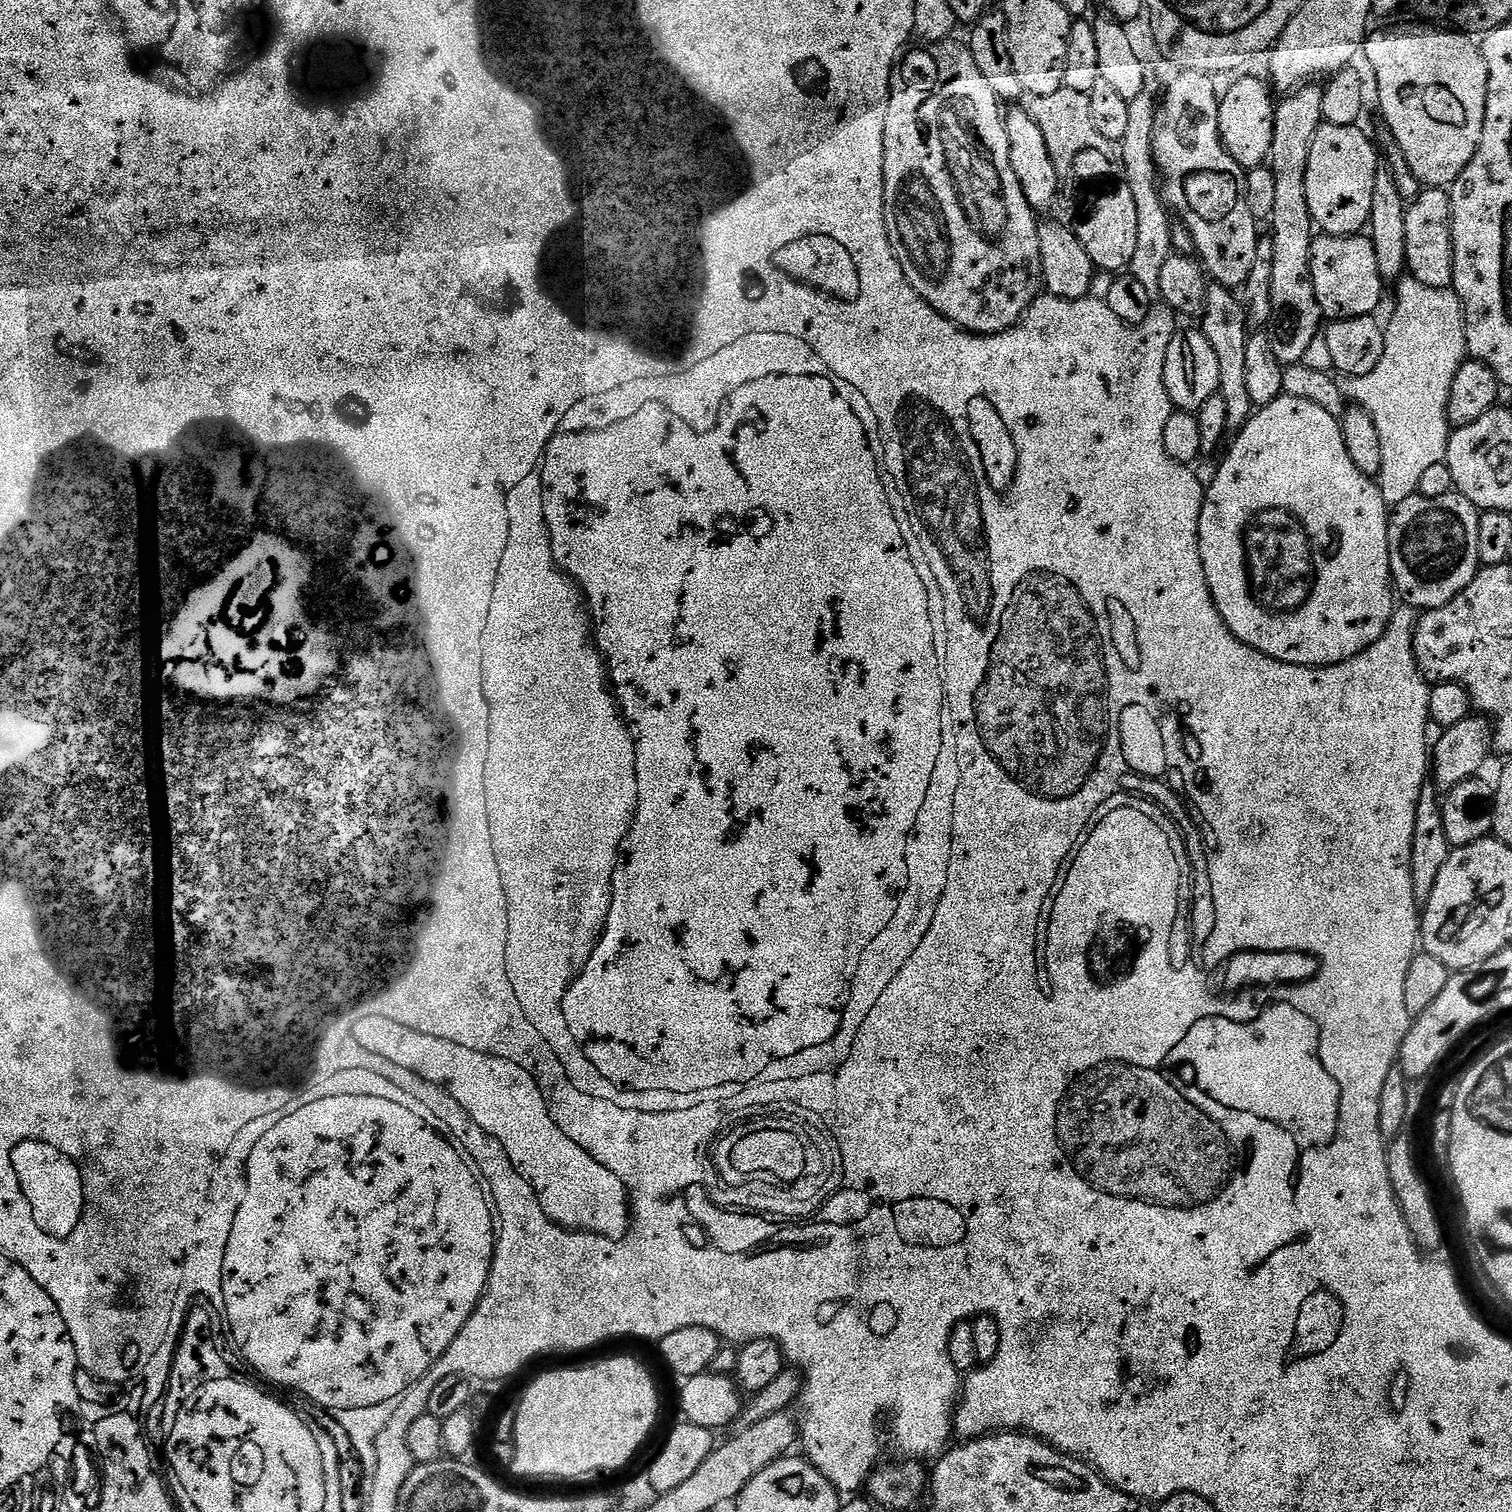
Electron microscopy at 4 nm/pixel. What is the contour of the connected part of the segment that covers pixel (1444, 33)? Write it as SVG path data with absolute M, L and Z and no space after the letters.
M1408 26L1405 32L1376 32L1365 39L1363 59L1368 59L1372 76L1376 79L1376 92L1380 95L1383 123L1394 134L1410 170L1421 185L1447 189L1466 170L1478 150L1482 126L1486 118L1488 97L1488 71L1480 44L1471 35L1449 30L1444 26Z

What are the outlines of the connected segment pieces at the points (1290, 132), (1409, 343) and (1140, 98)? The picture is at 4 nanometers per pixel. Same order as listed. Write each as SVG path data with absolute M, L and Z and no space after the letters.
M1319 83L1306 84L1285 95L1277 103L1274 114L1274 142L1268 155L1274 174L1274 214L1270 221L1270 235L1274 242L1274 278L1270 281L1272 323L1267 333L1270 350L1282 366L1301 363L1314 336L1322 332L1322 313L1314 298L1310 278L1314 225L1310 206L1306 202L1306 170L1310 166L1310 146L1314 142L1314 134L1318 134L1324 123L1323 93Z
M1411 278L1401 279L1395 288L1396 309L1392 317L1386 320L1384 349L1382 358L1378 358L1378 366L1374 366L1370 374L1349 379L1342 388L1343 395L1354 402L1355 407L1363 408L1374 422L1374 430L1378 432L1378 442L1382 446L1382 470L1378 487L1385 504L1389 506L1401 504L1406 502L1406 498L1417 495L1422 474L1430 466L1445 462L1450 435L1450 386L1454 386L1454 374L1458 374L1468 356L1464 308L1455 291L1431 288Z
M1154 78L1146 80L1139 95L1128 102L1130 115L1126 138L1118 141L1118 160L1122 168L1124 164L1123 183L1130 190L1130 194L1134 194L1134 206L1138 209L1138 250L1134 250L1130 272L1137 280L1143 280L1146 290L1153 298L1160 294L1158 278L1162 278L1162 266L1166 266L1166 262L1174 255L1170 212L1158 183L1156 159L1152 154L1152 138L1156 129L1158 97L1161 92L1162 84Z

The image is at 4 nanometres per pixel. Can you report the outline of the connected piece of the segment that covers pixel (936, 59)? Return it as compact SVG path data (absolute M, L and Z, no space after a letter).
M945 42L917 47L917 52L909 51L899 61L896 71L892 73L892 93L890 106L886 110L884 135L884 217L890 246L912 289L938 315L944 316L951 324L955 324L965 332L978 336L998 336L1006 329L1019 324L1028 312L1028 307L1036 301L1037 296L1041 295L1040 228L1038 223L1036 224L1037 213L1030 206L1030 202L1026 202L1026 194L1022 194L1018 174L1014 174L1014 166L1010 164L1010 138L1006 138L1001 101L997 100L994 92L990 90L986 78L982 78L972 57L971 47L964 45L963 48L956 43Z

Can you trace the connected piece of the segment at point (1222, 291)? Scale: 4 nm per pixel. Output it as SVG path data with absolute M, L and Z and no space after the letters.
M1213 283L1206 292L1206 303L1202 313L1202 331L1206 342L1214 349L1214 355L1218 358L1218 374L1220 375L1220 387L1218 394L1226 402L1226 422L1229 429L1239 430L1248 423L1254 411L1254 405L1250 402L1250 394L1246 394L1246 346L1250 329L1248 319L1244 313L1244 305L1236 300L1231 291L1224 285Z

